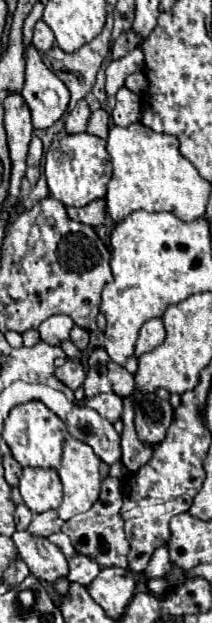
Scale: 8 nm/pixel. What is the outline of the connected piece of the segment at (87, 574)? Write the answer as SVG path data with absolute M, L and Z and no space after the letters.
M73 556L71 560L69 560L69 572L67 572L67 580L69 582L77 582L77 584L81 584L81 586L89 586L93 580L95 580L95 576L99 574L99 566L91 560L91 558L87 558L87 556Z

